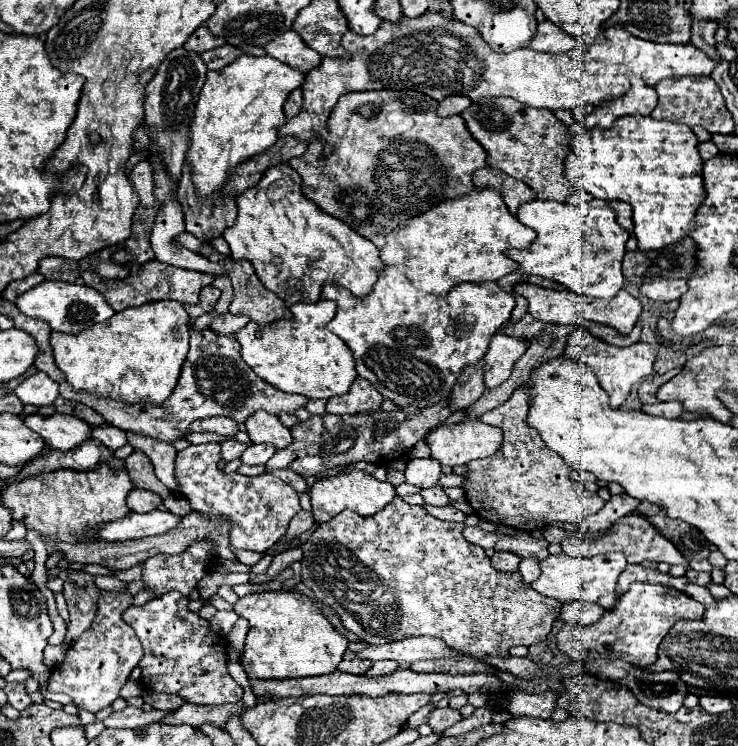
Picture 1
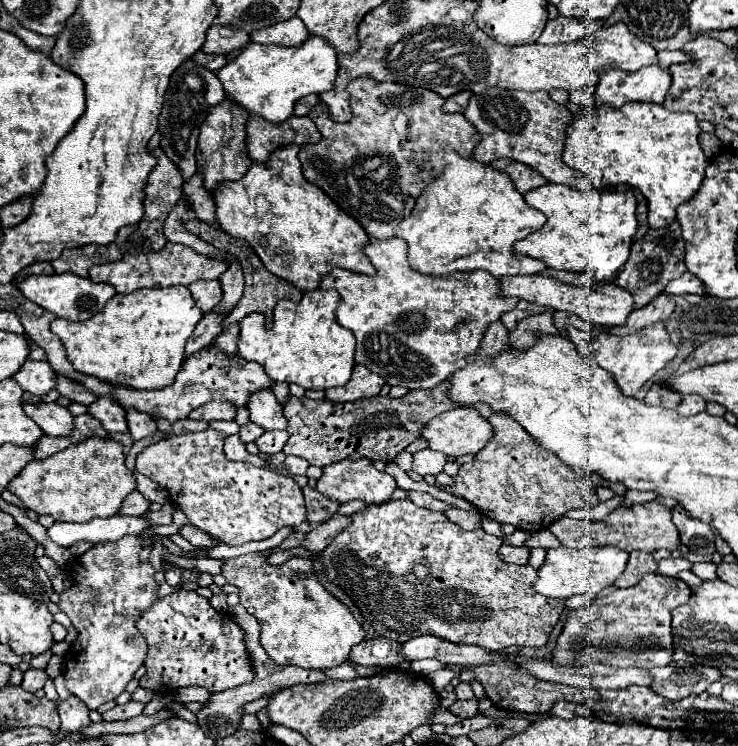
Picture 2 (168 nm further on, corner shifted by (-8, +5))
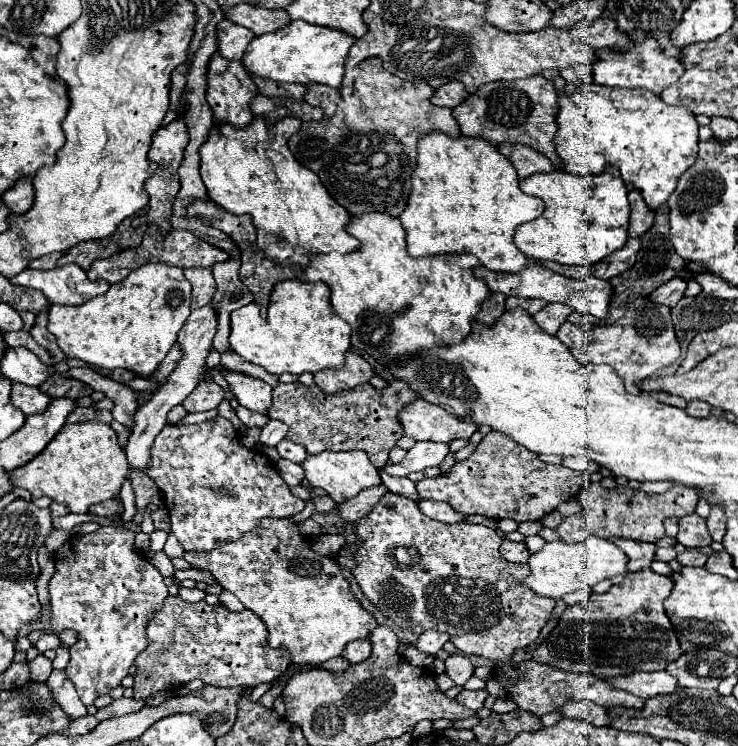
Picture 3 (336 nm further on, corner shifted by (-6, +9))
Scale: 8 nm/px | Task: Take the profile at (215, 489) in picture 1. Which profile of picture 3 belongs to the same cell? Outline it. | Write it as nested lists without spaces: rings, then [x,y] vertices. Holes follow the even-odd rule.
[[[222,417],[204,421],[200,425],[166,425],[152,443],[152,457],[146,475],[164,493],[164,503],[172,519],[172,533],[186,551],[212,551],[240,539],[244,533],[258,527],[260,519],[292,517],[306,505],[302,499],[290,493],[286,481],[262,453],[240,445],[236,429],[228,419]]]

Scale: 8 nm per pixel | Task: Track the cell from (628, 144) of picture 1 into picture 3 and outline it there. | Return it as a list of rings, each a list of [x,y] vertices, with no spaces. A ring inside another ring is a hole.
[[[578,83],[578,85],[566,85],[558,99],[560,111],[558,111],[558,133],[556,133],[556,145],[558,155],[564,161],[564,167],[568,173],[574,175],[600,175],[606,165],[616,167],[624,179],[624,183],[634,185],[640,189],[646,205],[656,211],[660,205],[668,201],[668,197],[674,193],[674,187],[678,185],[680,175],[694,163],[698,155],[698,123],[694,115],[688,109],[666,105],[658,95],[642,89],[612,89],[598,83]],[[658,155],[670,155],[672,161],[662,163]]]

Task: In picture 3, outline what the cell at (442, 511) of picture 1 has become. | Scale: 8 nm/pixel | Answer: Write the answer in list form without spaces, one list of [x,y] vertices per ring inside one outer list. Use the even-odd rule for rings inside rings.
[[[380,471],[380,475],[382,475],[382,483],[386,485],[388,491],[404,495],[404,497],[410,497],[412,501],[422,501],[422,497],[418,497],[416,485],[408,477],[392,477],[392,475],[384,473],[384,471]]]

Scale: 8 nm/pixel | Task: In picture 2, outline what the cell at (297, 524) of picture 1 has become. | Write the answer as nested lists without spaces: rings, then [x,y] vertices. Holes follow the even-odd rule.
[[[306,485],[302,489],[304,493],[304,499],[306,499],[306,509],[308,509],[308,521],[314,521],[314,523],[324,523],[328,521],[336,511],[338,511],[338,503],[324,497],[322,493],[318,493],[314,487]]]

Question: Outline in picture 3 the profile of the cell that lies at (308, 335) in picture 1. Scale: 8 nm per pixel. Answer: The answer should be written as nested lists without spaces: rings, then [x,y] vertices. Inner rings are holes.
[[[322,281],[278,283],[270,295],[266,325],[250,325],[250,321],[246,321],[246,307],[236,309],[230,315],[230,323],[232,349],[246,361],[260,365],[274,375],[302,375],[324,369],[338,369],[342,367],[344,355],[350,349],[350,325],[334,313],[330,305],[330,289]]]

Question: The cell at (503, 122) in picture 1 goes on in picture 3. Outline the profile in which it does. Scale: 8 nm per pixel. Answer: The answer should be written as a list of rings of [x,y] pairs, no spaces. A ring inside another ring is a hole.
[[[542,75],[518,79],[518,81],[494,81],[478,87],[464,103],[454,107],[454,117],[460,123],[462,135],[480,137],[492,147],[502,143],[520,143],[536,149],[538,153],[552,159],[554,169],[564,171],[562,159],[556,153],[556,113],[558,113],[558,95],[552,81]]]

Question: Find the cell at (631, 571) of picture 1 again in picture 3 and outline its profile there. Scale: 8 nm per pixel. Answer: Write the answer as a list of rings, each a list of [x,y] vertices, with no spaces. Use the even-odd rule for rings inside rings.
[[[612,539],[626,555],[628,555],[628,573],[636,573],[640,569],[650,567],[654,561],[654,543],[642,543],[642,541],[632,541],[632,539]]]

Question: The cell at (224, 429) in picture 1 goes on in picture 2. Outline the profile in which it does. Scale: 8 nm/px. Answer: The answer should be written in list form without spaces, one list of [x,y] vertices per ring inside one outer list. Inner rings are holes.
[[[210,401],[204,403],[204,407],[198,407],[188,417],[202,419],[202,421],[232,421],[236,415],[236,409],[230,401]]]

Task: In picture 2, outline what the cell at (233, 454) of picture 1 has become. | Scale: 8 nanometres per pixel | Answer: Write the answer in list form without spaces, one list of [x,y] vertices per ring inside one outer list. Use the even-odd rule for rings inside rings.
[[[246,423],[244,427],[240,427],[240,439],[244,441],[244,443],[250,443],[250,441],[256,441],[260,435],[264,433],[264,429],[262,427],[258,427],[256,423]]]

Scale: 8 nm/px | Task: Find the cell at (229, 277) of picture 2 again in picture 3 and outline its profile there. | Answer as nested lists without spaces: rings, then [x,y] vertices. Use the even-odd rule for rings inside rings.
[[[204,305],[200,309],[194,309],[190,313],[190,317],[186,319],[182,331],[178,333],[178,343],[182,345],[184,349],[184,359],[178,363],[178,367],[172,371],[172,375],[166,379],[166,383],[152,395],[152,399],[142,405],[136,413],[136,425],[132,429],[132,435],[128,439],[128,445],[126,445],[126,457],[128,457],[128,463],[130,467],[138,467],[140,471],[144,471],[148,465],[150,465],[150,445],[154,441],[154,437],[164,429],[166,425],[166,413],[182,403],[198,385],[198,377],[202,375],[204,371],[204,359],[208,355],[208,349],[212,345],[212,337],[216,333],[216,325],[218,325],[218,315],[214,315],[214,307],[210,305]]]

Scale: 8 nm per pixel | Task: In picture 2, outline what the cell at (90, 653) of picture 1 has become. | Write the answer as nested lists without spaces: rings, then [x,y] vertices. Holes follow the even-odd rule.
[[[124,535],[124,539],[108,541],[108,543],[96,543],[92,549],[88,549],[84,555],[80,555],[68,569],[68,575],[72,577],[72,585],[60,595],[58,607],[62,613],[66,613],[78,631],[76,641],[72,643],[68,657],[66,657],[66,687],[72,695],[82,699],[88,709],[98,709],[102,703],[116,699],[126,685],[132,681],[136,669],[146,659],[146,639],[136,629],[136,619],[156,601],[158,595],[158,583],[154,579],[154,567],[148,561],[140,561],[140,549],[142,541],[136,535]]]

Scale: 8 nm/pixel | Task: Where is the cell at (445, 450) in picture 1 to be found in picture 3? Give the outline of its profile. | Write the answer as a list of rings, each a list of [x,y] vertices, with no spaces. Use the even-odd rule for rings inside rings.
[[[418,399],[404,407],[398,415],[404,433],[416,441],[440,441],[450,443],[454,439],[470,439],[478,429],[476,423],[470,423],[462,417],[448,415],[442,407]]]

